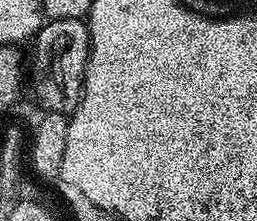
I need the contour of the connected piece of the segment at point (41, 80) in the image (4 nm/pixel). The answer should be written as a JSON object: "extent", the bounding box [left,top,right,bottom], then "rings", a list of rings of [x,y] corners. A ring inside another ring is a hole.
{"extent":[30,17,90,115],"rings":[[[53,17],[45,20],[35,37],[31,38],[30,89],[41,105],[50,113],[71,115],[78,107],[84,72],[90,55],[90,35],[87,20],[79,17]]]}

